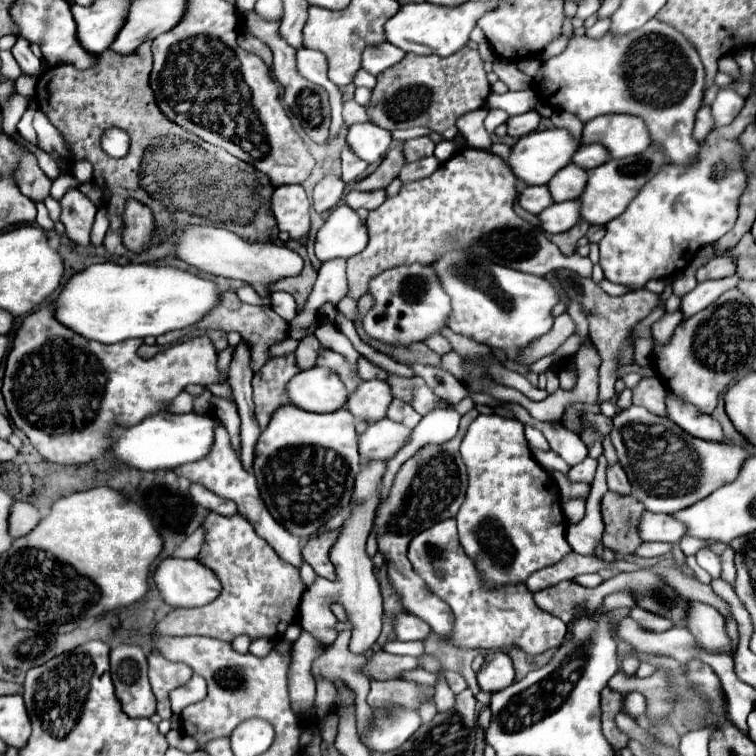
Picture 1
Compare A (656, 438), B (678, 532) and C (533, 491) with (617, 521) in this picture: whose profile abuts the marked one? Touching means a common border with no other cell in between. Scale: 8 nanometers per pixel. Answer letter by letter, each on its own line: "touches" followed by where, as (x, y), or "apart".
A: touches (639, 500)
B: touches (638, 526)
C: apart

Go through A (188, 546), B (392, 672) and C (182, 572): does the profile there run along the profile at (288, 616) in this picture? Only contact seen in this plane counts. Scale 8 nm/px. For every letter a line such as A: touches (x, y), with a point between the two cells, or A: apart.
A: touches (203, 541)
B: apart
C: touches (218, 581)

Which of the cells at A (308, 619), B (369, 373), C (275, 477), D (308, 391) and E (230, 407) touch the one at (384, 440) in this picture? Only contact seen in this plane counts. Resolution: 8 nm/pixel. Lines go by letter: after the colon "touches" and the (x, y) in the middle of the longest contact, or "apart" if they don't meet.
A: touches (375, 459)
B: apart
C: touches (358, 449)
D: apart
E: apart

